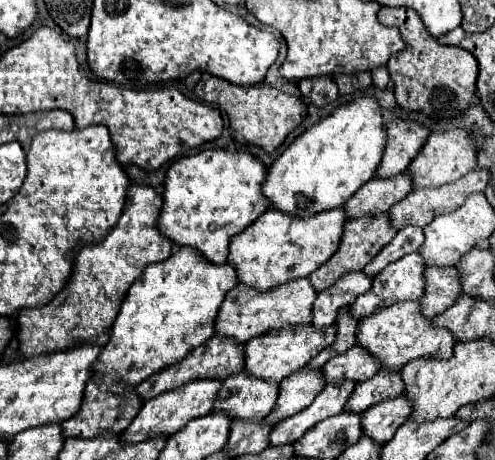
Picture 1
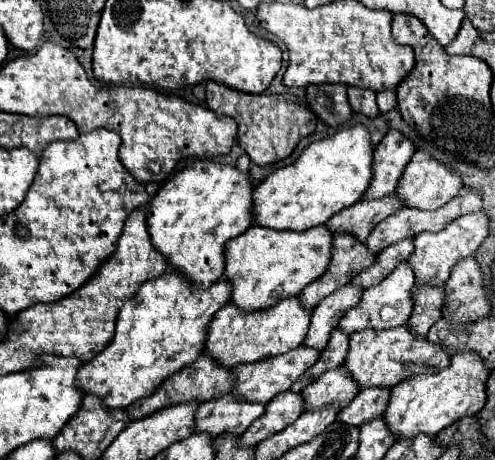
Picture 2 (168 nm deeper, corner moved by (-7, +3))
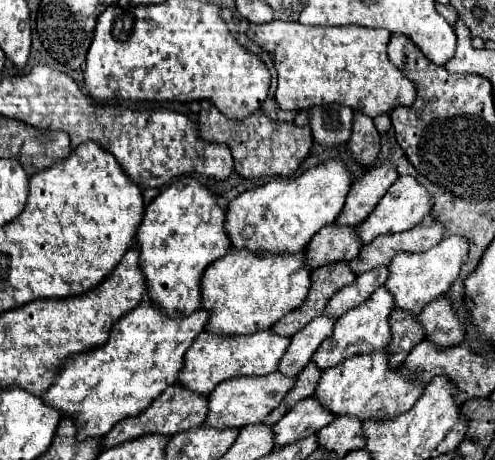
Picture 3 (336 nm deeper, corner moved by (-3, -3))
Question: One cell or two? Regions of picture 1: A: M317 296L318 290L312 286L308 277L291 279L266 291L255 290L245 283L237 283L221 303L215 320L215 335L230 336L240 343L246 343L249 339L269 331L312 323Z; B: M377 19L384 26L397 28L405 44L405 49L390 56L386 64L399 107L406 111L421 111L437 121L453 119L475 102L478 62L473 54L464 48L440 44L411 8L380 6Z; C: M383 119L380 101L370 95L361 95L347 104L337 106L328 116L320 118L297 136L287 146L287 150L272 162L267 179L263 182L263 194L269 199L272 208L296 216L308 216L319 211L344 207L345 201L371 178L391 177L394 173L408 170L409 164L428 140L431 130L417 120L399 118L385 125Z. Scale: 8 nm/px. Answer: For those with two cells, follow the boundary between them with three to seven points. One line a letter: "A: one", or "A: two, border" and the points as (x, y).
A: one
B: one
C: two, border (386, 125), (387, 140), (381, 161), (375, 172), (376, 176)

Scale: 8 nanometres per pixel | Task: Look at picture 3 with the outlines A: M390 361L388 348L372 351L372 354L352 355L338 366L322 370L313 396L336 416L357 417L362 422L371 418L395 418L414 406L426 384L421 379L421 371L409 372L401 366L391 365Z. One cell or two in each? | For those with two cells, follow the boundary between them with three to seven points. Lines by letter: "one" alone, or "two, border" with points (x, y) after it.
A: one

